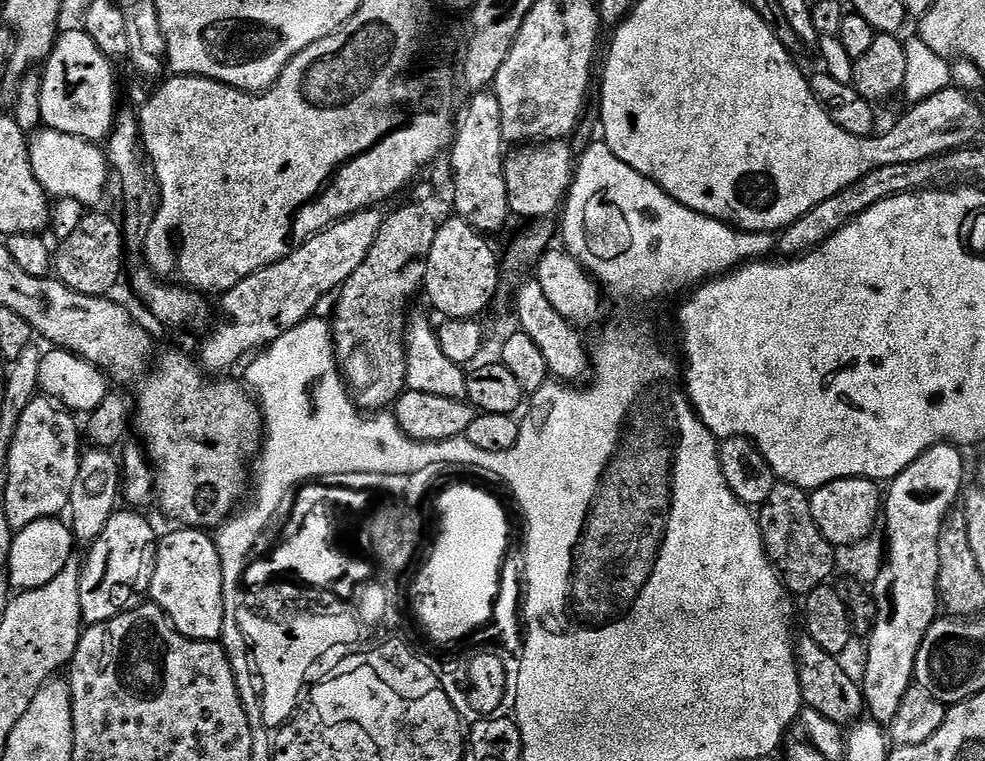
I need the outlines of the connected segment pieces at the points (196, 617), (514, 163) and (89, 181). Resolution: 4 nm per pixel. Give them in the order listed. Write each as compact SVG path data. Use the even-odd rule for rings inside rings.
M176 526L173 532L159 537L156 545L156 561L154 562L154 578L150 593L151 603L157 604L174 622L174 626L186 638L191 640L219 641L224 634L224 566L225 557L220 557L216 544L209 533L202 528L186 528Z
M564 140L543 141L541 144L519 147L507 155L504 173L506 174L507 200L510 202L513 215L518 214L526 218L525 220L543 219L551 217L552 212L561 207L574 179L574 156L572 160L572 152L567 144L568 142Z
M45 127L31 137L28 153L34 178L38 178L49 197L56 200L74 198L88 210L96 210L103 205L100 203L103 202L104 191L108 188L110 165L105 149L99 143Z

